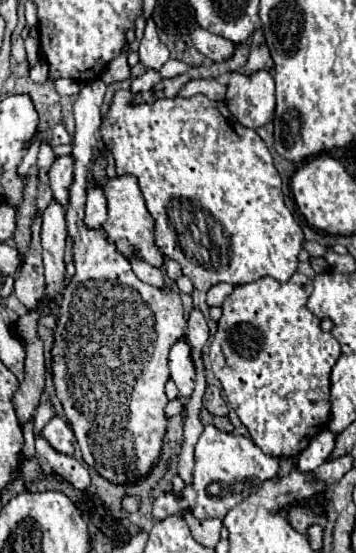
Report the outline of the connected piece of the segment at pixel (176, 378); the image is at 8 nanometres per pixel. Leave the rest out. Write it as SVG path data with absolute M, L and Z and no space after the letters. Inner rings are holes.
M180 339L170 351L170 379L176 383L182 397L190 397L194 391L194 363L190 359L190 347Z

